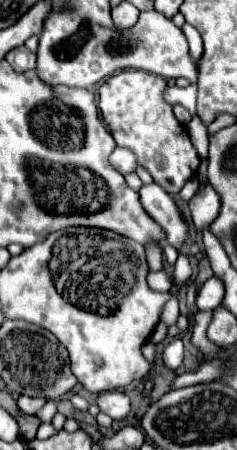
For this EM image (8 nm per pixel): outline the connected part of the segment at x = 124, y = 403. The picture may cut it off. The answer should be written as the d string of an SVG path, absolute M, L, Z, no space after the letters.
M103 392L97 398L101 412L111 416L113 420L121 420L129 414L129 398L123 392Z

